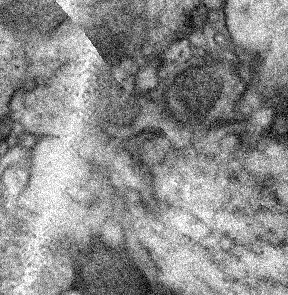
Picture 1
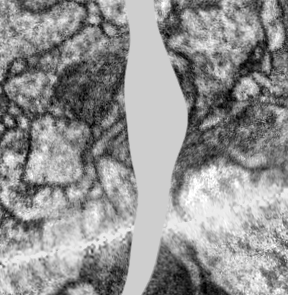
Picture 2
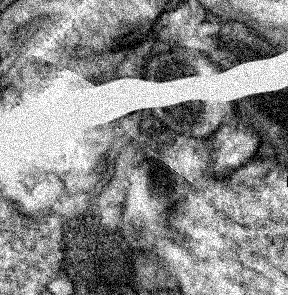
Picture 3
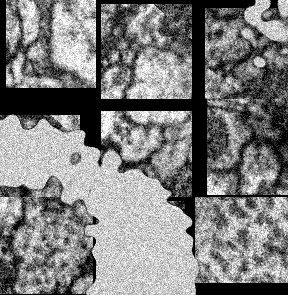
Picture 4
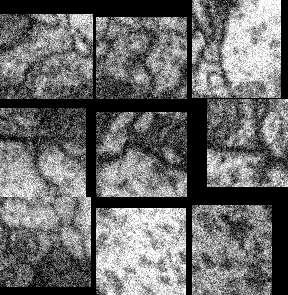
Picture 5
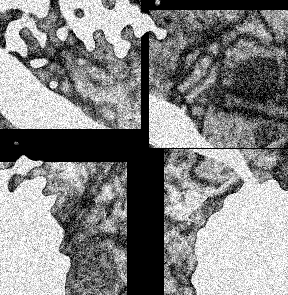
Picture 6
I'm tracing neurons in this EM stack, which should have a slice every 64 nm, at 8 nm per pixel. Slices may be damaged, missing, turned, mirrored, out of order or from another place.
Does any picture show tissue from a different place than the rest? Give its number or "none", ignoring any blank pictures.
none

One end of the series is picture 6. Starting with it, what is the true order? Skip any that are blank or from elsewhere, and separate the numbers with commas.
6, 3, 4, 2, 1, 5

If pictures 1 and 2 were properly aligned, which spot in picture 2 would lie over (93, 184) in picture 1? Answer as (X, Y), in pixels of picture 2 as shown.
(85, 186)

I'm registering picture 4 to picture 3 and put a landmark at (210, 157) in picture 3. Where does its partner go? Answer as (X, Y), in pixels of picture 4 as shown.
(229, 188)

